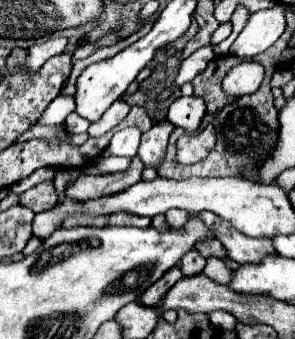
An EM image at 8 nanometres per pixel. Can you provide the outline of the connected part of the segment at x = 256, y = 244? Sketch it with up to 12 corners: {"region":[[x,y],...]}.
{"region":[[211,211],[199,217],[237,263],[261,261],[271,239],[247,237]]}

